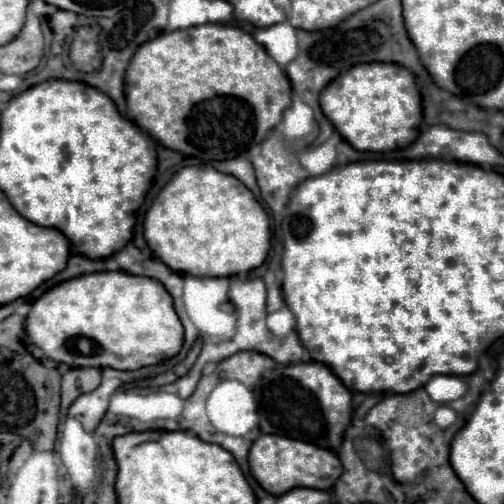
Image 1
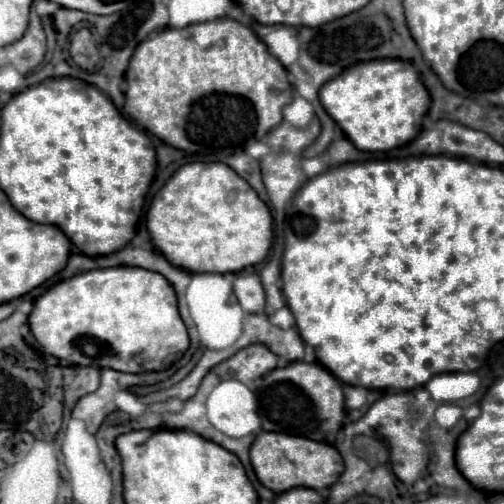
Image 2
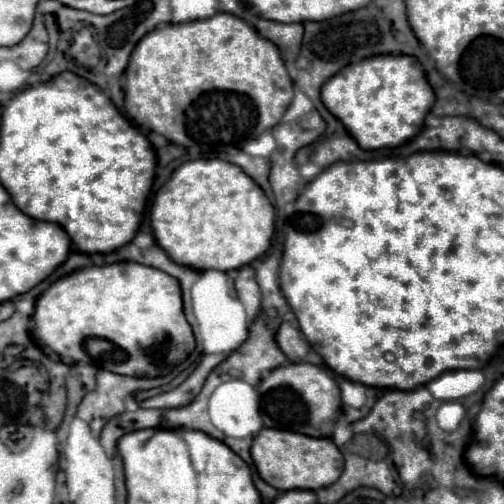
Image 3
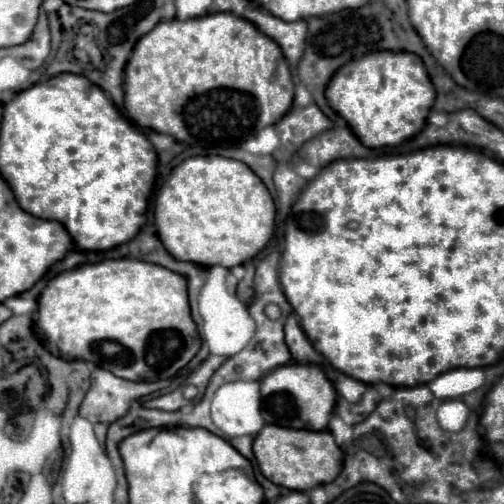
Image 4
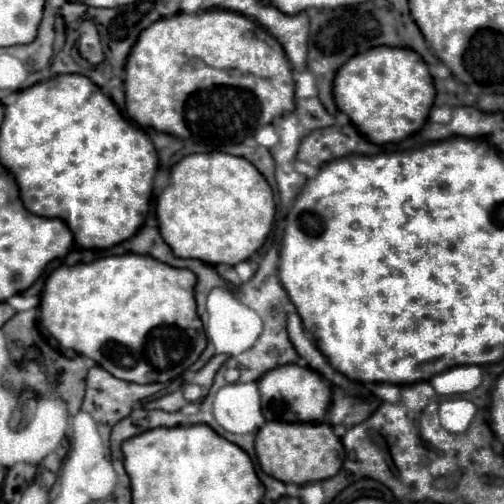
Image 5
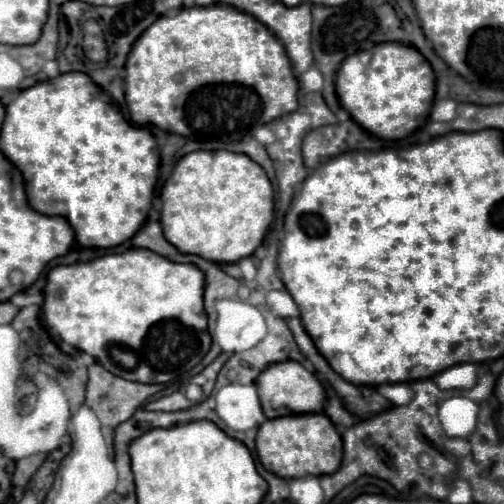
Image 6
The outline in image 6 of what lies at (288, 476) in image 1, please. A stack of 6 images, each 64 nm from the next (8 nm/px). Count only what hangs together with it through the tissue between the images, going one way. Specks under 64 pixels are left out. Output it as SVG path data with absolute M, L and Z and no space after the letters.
M300 414L266 420L258 428L256 452L262 466L280 478L308 478L334 474L342 462L342 438L326 414Z

